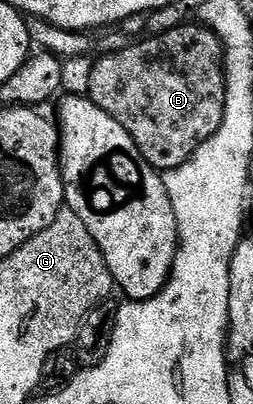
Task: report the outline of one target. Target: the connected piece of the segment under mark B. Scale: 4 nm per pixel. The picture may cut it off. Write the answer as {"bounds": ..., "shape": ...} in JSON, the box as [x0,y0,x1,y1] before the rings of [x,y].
{"bounds":[86,25,228,173],"shape":[[[207,25],[199,26],[172,27],[165,35],[160,35],[157,39],[148,39],[145,43],[138,44],[137,47],[124,47],[121,51],[112,51],[109,55],[102,56],[101,59],[97,58],[93,65],[93,72],[90,73],[90,85],[86,88],[87,98],[92,99],[94,105],[98,105],[98,109],[110,113],[110,117],[114,117],[114,121],[118,121],[118,125],[122,125],[122,129],[130,133],[134,145],[138,145],[144,160],[161,173],[182,166],[205,141],[218,133],[224,120],[226,89],[228,88],[227,83],[224,82],[224,46],[220,44],[219,37]]]}

